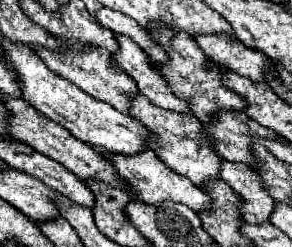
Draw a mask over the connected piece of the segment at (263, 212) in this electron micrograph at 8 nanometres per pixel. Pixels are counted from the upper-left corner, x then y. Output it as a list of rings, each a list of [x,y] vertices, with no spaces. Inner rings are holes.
[[[221,160],[219,176],[223,182],[227,182],[233,188],[233,192],[239,194],[241,198],[239,212],[245,222],[251,224],[269,222],[269,212],[273,210],[275,200],[263,190],[261,180],[251,168],[247,168],[245,164]]]

